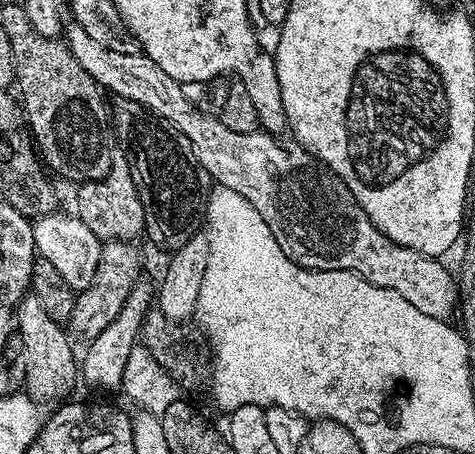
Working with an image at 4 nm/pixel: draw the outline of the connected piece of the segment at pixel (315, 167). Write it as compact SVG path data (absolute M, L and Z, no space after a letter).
M69 21L67 23L64 40L70 47L71 52L74 53L74 58L78 60L78 64L82 65L82 68L86 69L86 72L90 73L90 76L101 89L105 91L112 91L115 97L120 97L128 100L133 100L134 103L142 104L152 114L157 115L163 119L169 125L172 126L177 133L187 137L191 142L191 150L198 158L198 162L202 164L202 168L206 169L208 175L211 176L213 183L219 186L230 188L231 191L237 192L244 199L250 201L254 208L257 209L258 214L262 217L264 223L270 228L271 235L274 236L278 245L276 250L280 250L280 254L284 254L284 262L293 262L303 268L303 270L351 270L353 274L362 276L366 280L370 280L370 284L374 284L378 288L390 288L390 292L398 292L398 296L403 296L406 300L410 300L410 304L414 304L414 308L418 308L418 312L426 312L426 316L434 316L435 318L443 318L445 320L451 319L451 314L455 315L458 310L458 282L455 277L452 278L448 275L448 270L443 266L443 261L440 258L431 258L426 256L422 252L414 252L414 248L406 248L402 244L396 244L394 240L390 240L383 232L372 223L370 216L366 216L364 209L359 206L354 200L354 192L350 192L350 188L346 188L346 184L342 181L337 174L329 168L326 164L322 164L311 154L306 148L302 148L302 144L296 141L295 137L288 136L288 139L284 139L279 135L273 133L267 133L263 130L256 131L254 133L244 133L231 131L226 124L222 124L220 118L217 115L206 114L196 108L190 102L186 96L184 90L185 87L178 81L174 80L172 76L167 75L162 68L159 68L158 64L154 60L150 60L142 52L124 53L111 51L110 48L105 48L102 44L95 42L78 23Z

